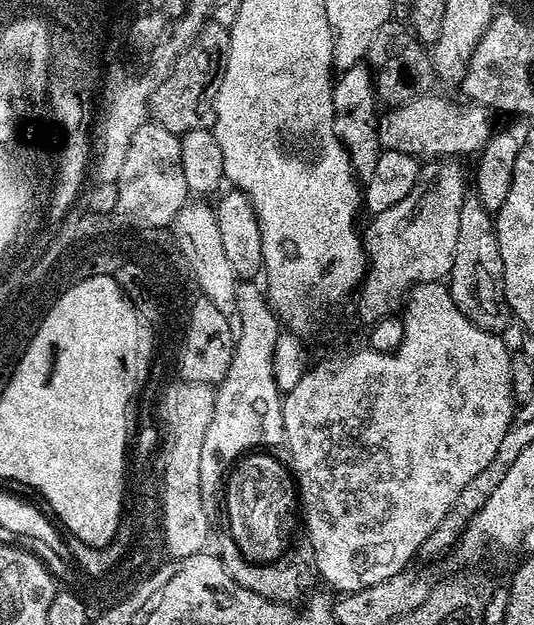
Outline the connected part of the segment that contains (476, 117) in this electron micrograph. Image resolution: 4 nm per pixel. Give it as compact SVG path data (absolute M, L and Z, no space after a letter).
M421 93L410 101L395 104L389 110L392 112L385 119L383 116L379 120L380 146L383 150L406 153L414 156L417 161L448 161L453 157L460 157L456 155L475 156L488 144L494 130L493 112L479 103L451 103L440 95L428 94Z

